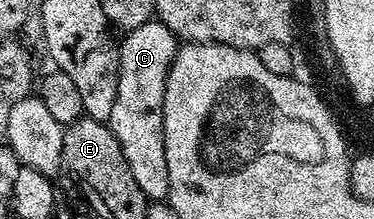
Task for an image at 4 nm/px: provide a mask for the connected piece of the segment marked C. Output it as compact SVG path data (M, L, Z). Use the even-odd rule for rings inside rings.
M157 19L141 23L141 27L128 29L122 34L119 46L119 82L117 99L109 106L109 124L121 151L137 179L137 187L152 202L164 200L169 191L169 167L163 138L163 104L165 83L175 58L177 38L169 27Z

